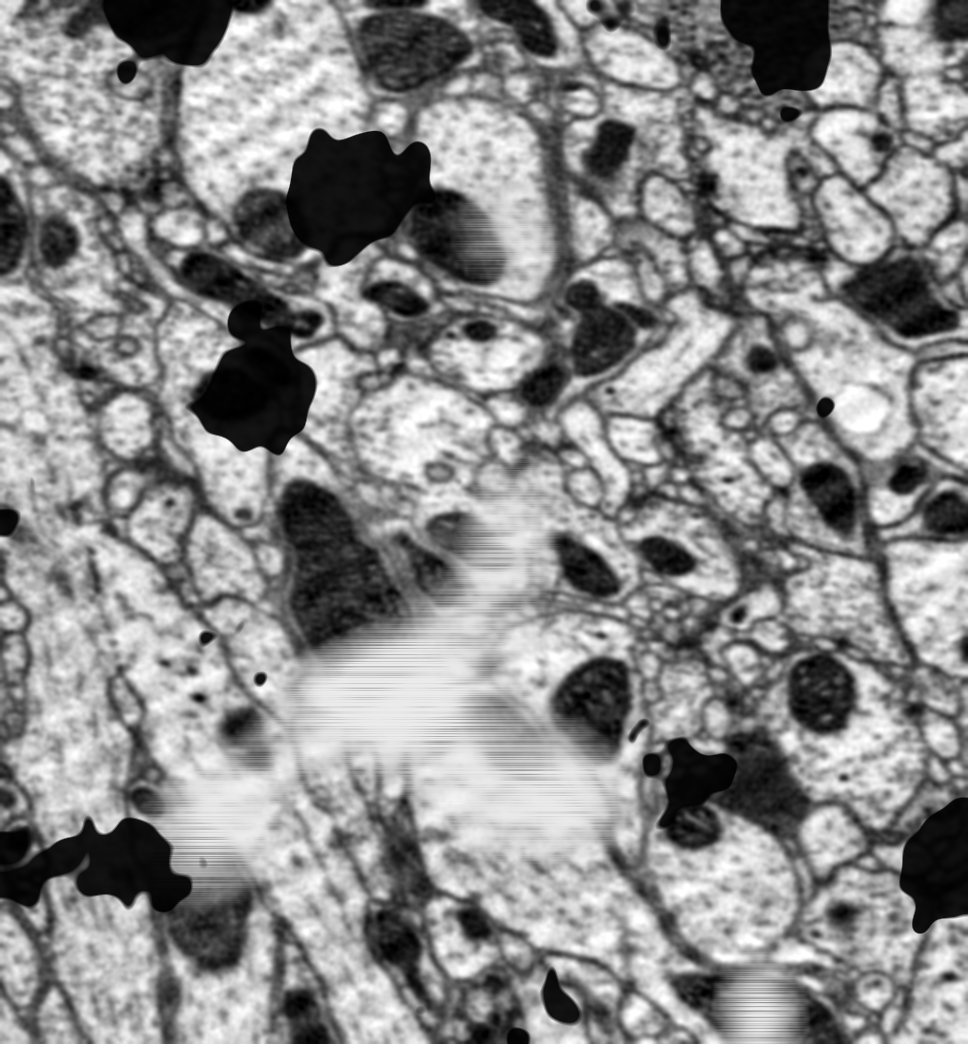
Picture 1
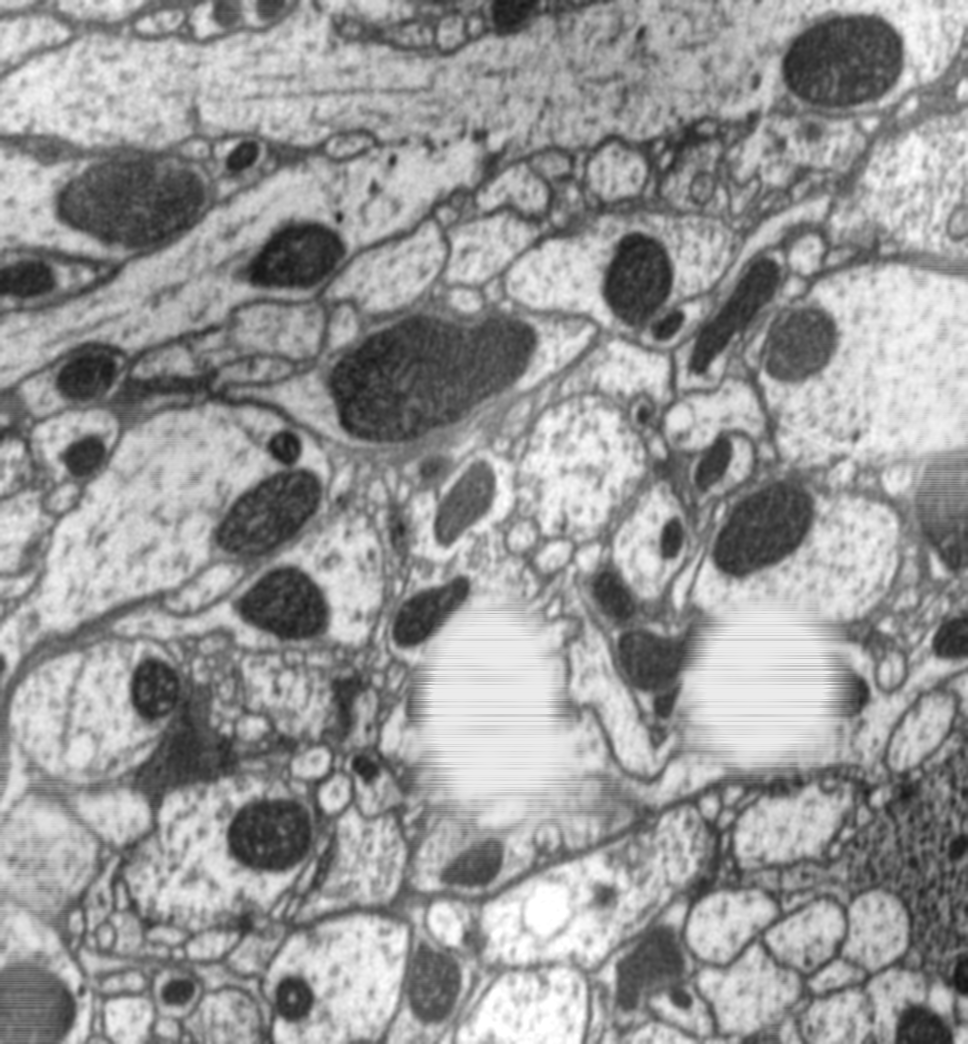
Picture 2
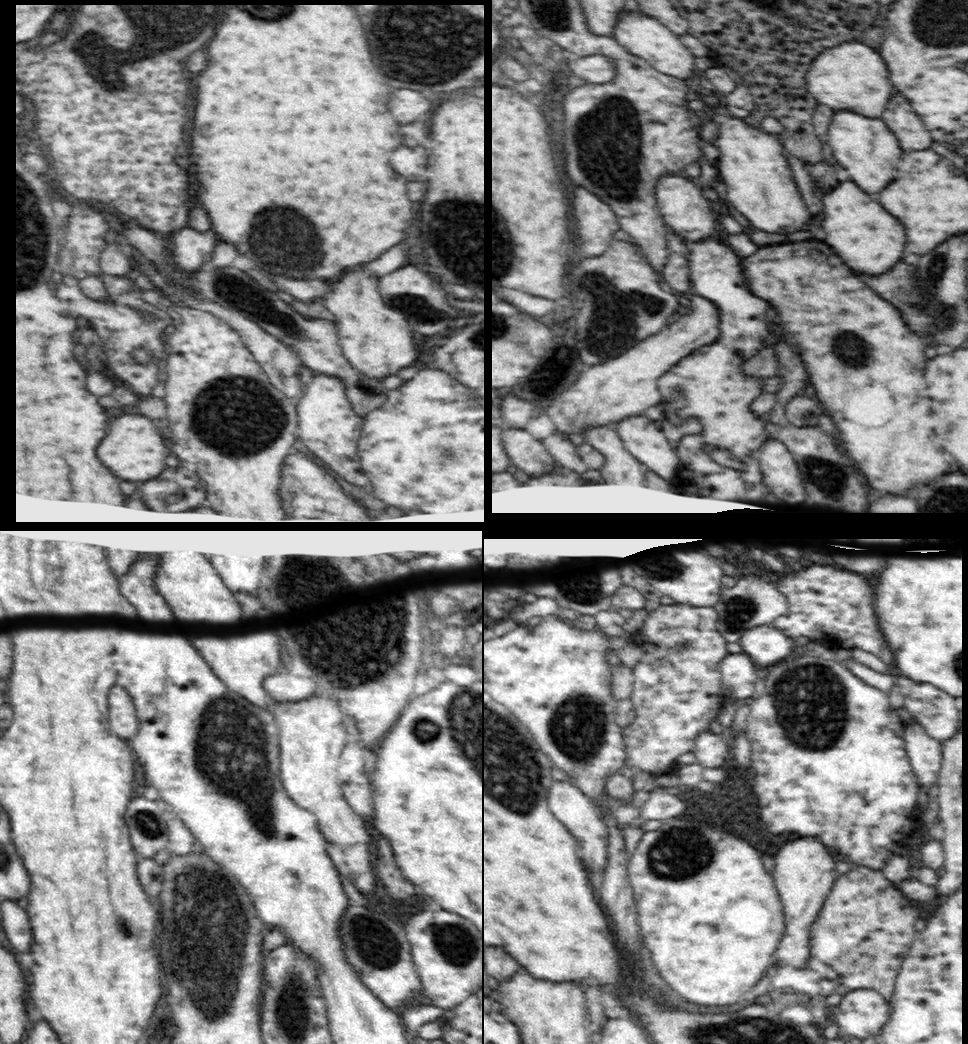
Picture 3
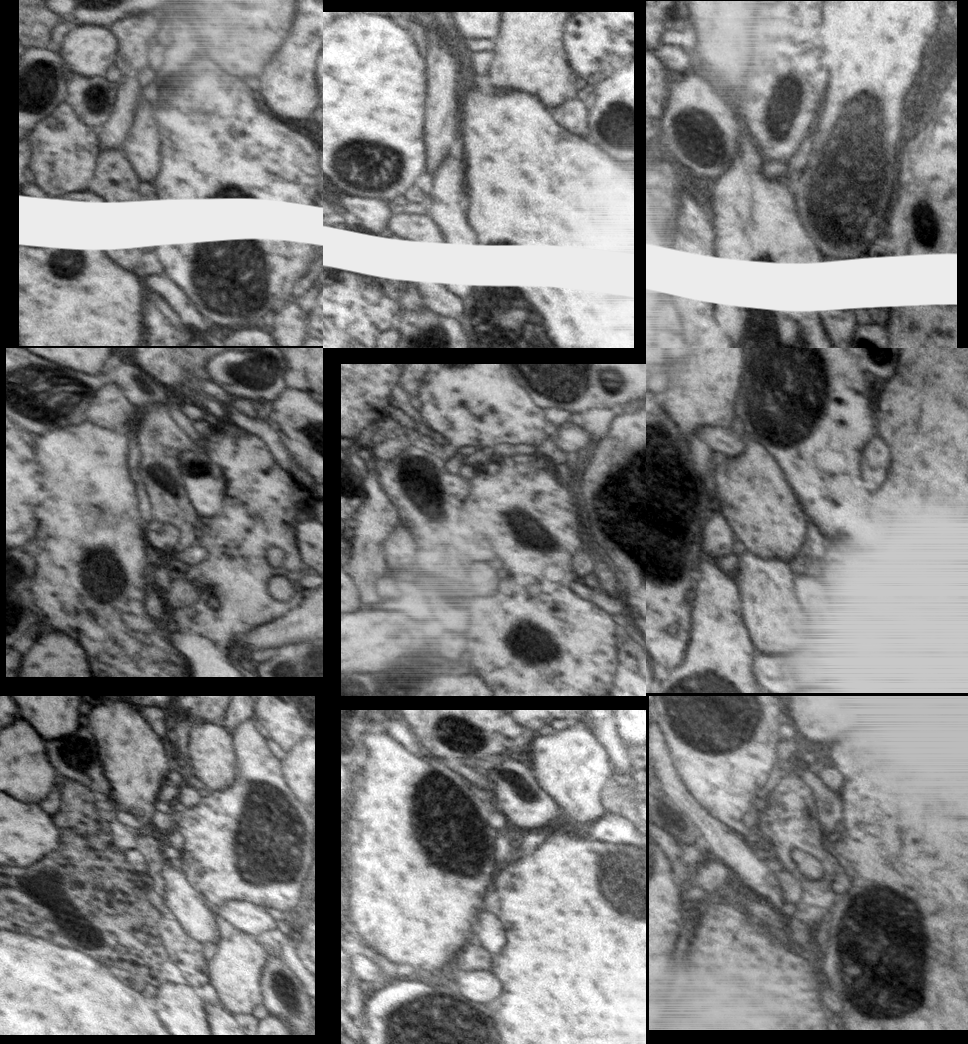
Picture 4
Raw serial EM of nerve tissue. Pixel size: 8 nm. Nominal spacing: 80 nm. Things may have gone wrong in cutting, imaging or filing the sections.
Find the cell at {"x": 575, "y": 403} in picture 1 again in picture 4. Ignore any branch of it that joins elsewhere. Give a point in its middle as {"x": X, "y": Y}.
{"x": 375, "y": 517}

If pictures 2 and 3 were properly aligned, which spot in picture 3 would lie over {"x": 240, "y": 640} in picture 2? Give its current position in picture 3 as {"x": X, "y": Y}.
{"x": 623, "y": 769}

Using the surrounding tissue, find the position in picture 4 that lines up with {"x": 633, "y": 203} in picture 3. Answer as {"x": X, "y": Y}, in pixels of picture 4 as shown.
{"x": 257, "y": 782}

